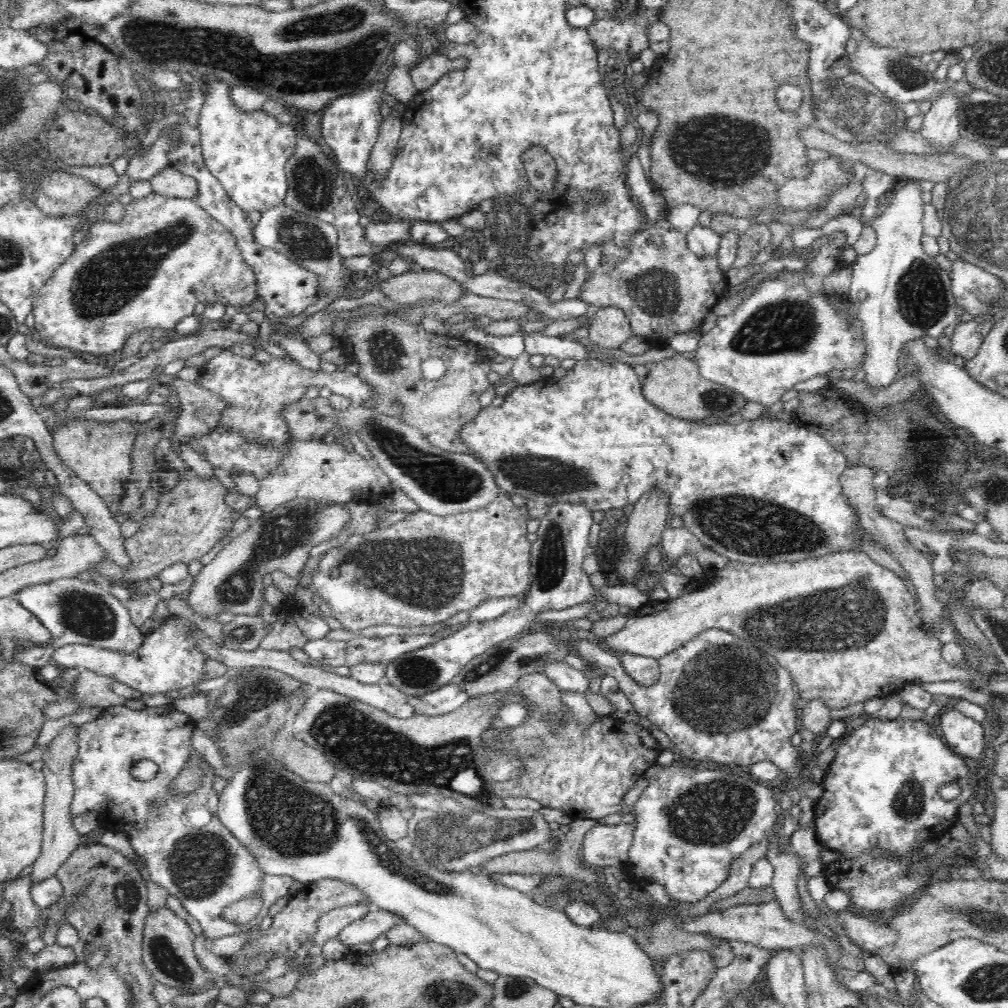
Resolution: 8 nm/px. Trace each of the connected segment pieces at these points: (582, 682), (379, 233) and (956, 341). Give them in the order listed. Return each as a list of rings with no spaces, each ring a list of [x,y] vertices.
[[[565,660],[562,662],[548,662],[544,664],[544,674],[556,684],[562,692],[582,694],[586,697],[590,691],[590,682],[580,670],[571,667]]]
[[[390,218],[388,221],[370,222],[366,226],[366,237],[378,250],[391,242],[411,242],[410,228],[412,228],[412,222],[408,219]]]
[[[994,318],[990,320],[970,320],[960,323],[950,337],[950,350],[959,362],[972,360],[978,354],[985,336],[994,326]]]

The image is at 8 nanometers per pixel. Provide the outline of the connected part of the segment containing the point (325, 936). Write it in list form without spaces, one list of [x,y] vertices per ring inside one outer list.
[[[360,902],[360,904],[346,904],[340,908],[334,908],[326,912],[318,920],[317,936],[313,939],[314,945],[322,947],[330,939],[338,939],[339,932],[342,928],[352,924],[354,921],[368,917],[372,906]]]

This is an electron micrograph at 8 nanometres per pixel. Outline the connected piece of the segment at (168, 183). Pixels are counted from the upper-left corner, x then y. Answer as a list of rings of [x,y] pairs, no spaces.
[[[166,168],[156,177],[148,180],[152,191],[170,198],[196,199],[198,182],[194,177],[178,172],[174,168]]]

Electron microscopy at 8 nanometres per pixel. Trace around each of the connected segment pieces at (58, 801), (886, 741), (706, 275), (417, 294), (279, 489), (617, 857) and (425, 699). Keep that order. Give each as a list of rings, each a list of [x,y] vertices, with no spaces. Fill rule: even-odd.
[[[69,724],[55,736],[48,744],[48,751],[45,753],[44,766],[42,771],[46,781],[46,798],[44,804],[43,839],[41,842],[41,853],[32,865],[30,883],[32,885],[56,877],[58,869],[68,860],[68,857],[80,844],[80,833],[73,825],[72,811],[70,804],[73,800],[73,782],[71,779],[72,759],[77,753],[77,726]]]
[[[871,717],[865,718],[865,722],[854,728],[851,734],[842,741],[842,744],[836,748],[836,754],[832,764],[828,767],[828,770],[824,772],[824,778],[821,785],[824,787],[824,792],[822,796],[817,800],[813,824],[815,827],[815,833],[817,836],[817,842],[821,844],[822,847],[836,852],[836,860],[826,864],[823,868],[824,877],[828,881],[828,885],[832,891],[841,890],[846,892],[850,904],[848,904],[848,910],[852,912],[860,912],[870,919],[878,917],[884,917],[886,912],[892,912],[892,910],[898,910],[898,908],[906,909],[909,908],[913,901],[917,900],[917,897],[927,888],[930,887],[933,882],[936,881],[934,874],[938,867],[932,866],[932,868],[918,868],[918,864],[922,864],[922,860],[930,858],[928,854],[922,854],[922,846],[924,844],[930,844],[934,840],[938,840],[938,836],[946,834],[956,821],[958,821],[958,809],[960,806],[968,801],[969,796],[972,794],[972,788],[970,786],[970,776],[968,775],[970,768],[966,765],[963,758],[956,756],[955,752],[947,745],[943,738],[936,734],[934,727],[932,727],[932,722],[924,722],[924,720],[904,720],[903,718],[896,718],[894,720],[888,720],[886,722],[880,719],[874,719]],[[946,784],[954,784],[960,788],[960,796],[954,798],[954,800],[946,800],[940,796],[940,786],[946,786]],[[874,850],[882,850],[884,854],[882,856],[874,856]]]
[[[658,220],[649,223],[647,229],[640,228],[629,240],[626,246],[618,246],[623,250],[628,248],[626,258],[618,262],[610,262],[606,256],[601,258],[596,270],[589,273],[581,288],[576,294],[576,299],[583,300],[586,304],[594,304],[598,308],[616,305],[628,315],[633,334],[644,337],[652,348],[668,346],[675,334],[698,331],[704,318],[712,308],[725,297],[730,285],[726,280],[724,271],[718,261],[718,252],[696,255],[687,245],[685,233],[676,230],[668,220]]]
[[[437,270],[406,271],[403,274],[378,280],[374,288],[398,304],[414,304],[422,299],[454,304],[465,294],[464,286],[456,279]]]
[[[291,439],[286,456],[280,460],[270,474],[259,481],[260,490],[255,495],[257,507],[262,513],[272,512],[289,500],[302,497],[326,501],[351,501],[379,504],[394,494],[397,486],[384,473],[379,461],[374,457],[360,456],[353,446],[324,442],[324,440]]]
[[[597,823],[588,829],[581,844],[582,860],[596,866],[616,866],[622,868],[629,857],[629,847],[633,840],[635,823],[608,825]]]
[[[448,684],[442,689],[424,694],[424,696],[407,696],[408,701],[414,707],[416,714],[438,716],[460,708],[471,698],[468,692],[458,684]]]

